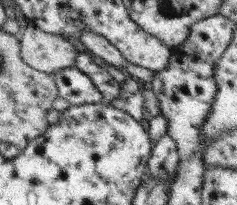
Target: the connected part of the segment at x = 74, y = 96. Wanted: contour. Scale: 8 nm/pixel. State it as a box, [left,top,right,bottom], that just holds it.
[54,65,102,105]

